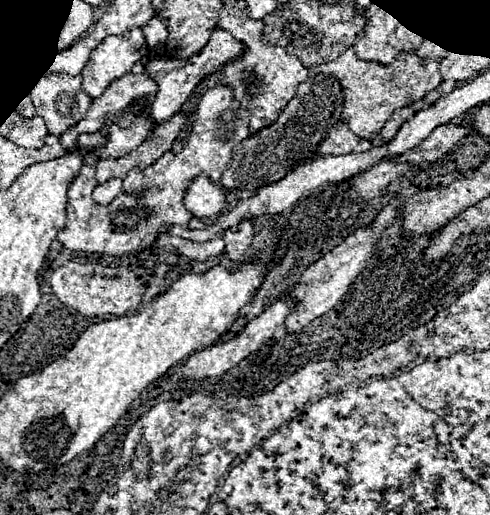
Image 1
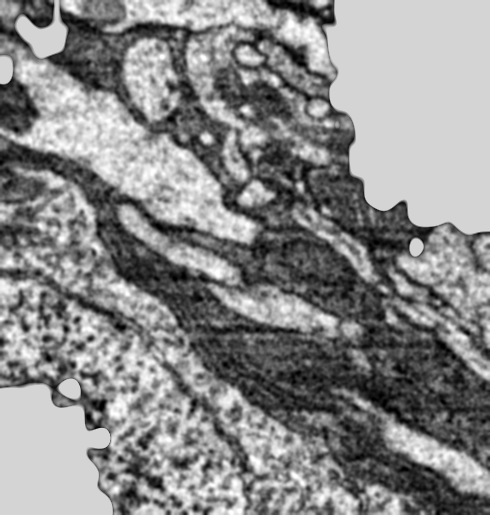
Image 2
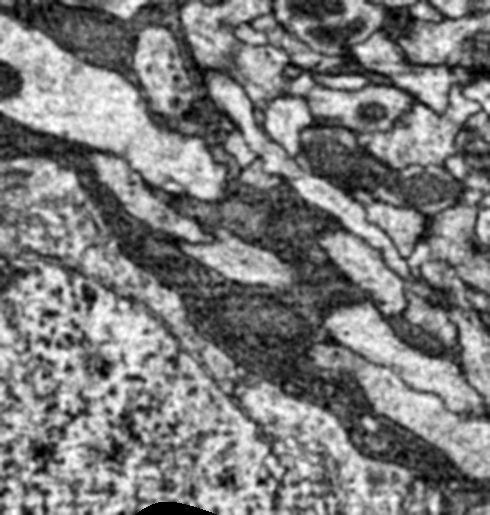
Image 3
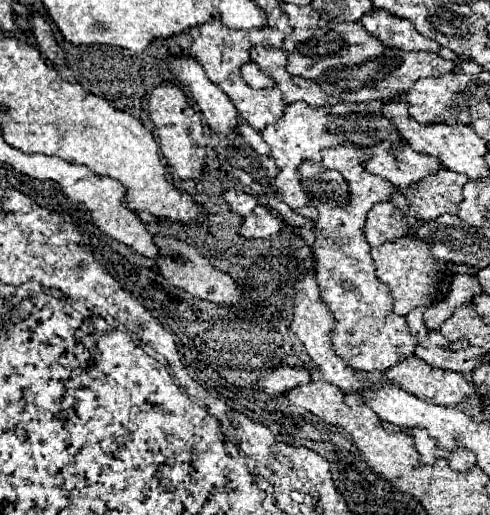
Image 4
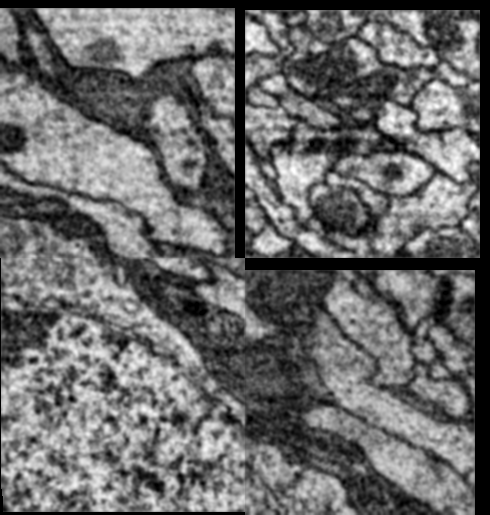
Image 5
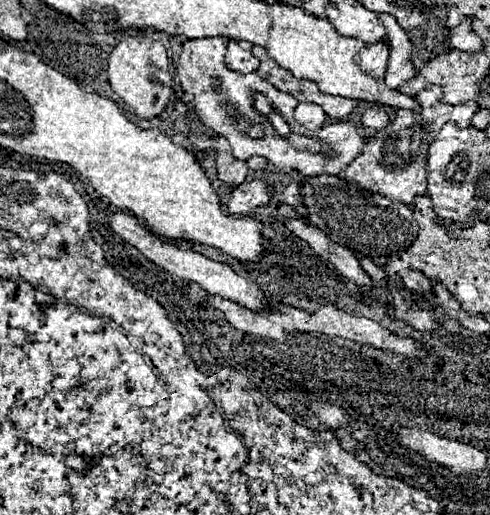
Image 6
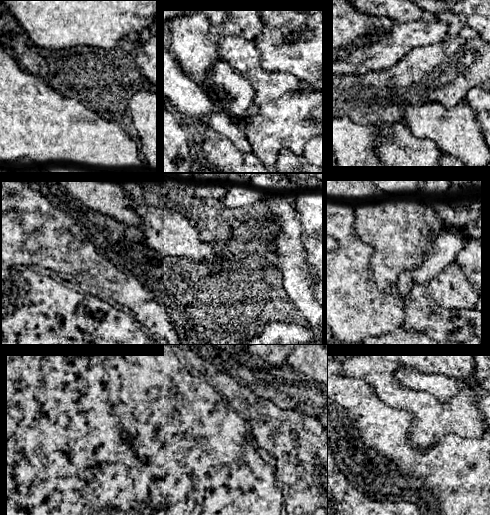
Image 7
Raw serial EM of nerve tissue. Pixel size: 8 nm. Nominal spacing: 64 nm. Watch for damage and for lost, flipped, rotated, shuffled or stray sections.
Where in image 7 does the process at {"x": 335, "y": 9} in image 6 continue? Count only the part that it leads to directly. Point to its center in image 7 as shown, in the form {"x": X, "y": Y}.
{"x": 379, "y": 4}

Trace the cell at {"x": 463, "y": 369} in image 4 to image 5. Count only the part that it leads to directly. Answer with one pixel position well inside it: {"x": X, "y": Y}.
{"x": 436, "y": 371}

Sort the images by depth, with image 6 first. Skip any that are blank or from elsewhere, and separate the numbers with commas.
6, 2, 1, 3, 5, 4, 7

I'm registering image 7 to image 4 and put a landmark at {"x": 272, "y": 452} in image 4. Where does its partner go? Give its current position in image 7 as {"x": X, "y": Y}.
{"x": 278, "y": 421}

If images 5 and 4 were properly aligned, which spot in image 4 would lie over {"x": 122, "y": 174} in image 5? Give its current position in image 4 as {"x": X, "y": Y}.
{"x": 119, "y": 149}

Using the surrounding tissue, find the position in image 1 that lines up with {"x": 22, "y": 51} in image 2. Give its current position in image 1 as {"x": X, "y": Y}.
{"x": 14, "y": 397}

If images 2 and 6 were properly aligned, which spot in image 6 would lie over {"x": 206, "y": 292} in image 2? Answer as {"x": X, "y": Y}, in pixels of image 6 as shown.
{"x": 193, "y": 298}

